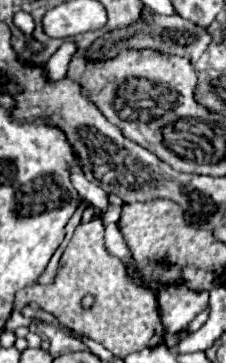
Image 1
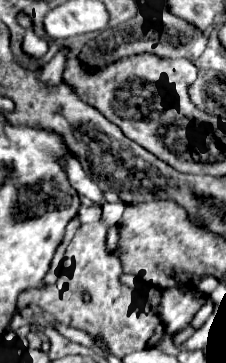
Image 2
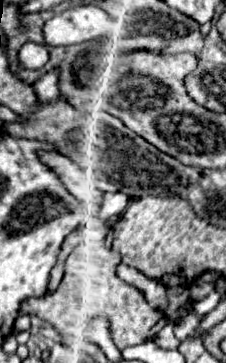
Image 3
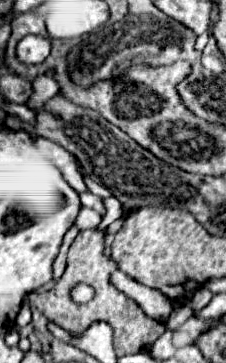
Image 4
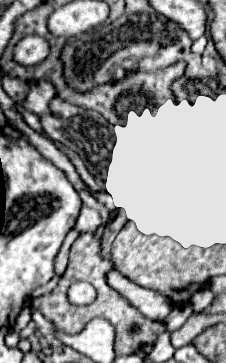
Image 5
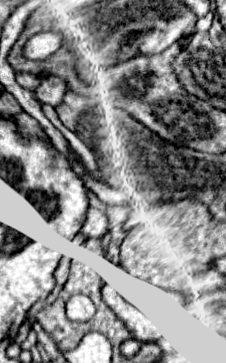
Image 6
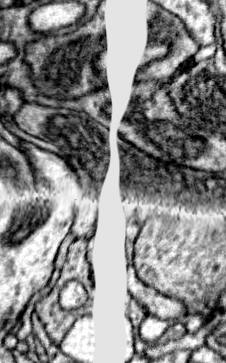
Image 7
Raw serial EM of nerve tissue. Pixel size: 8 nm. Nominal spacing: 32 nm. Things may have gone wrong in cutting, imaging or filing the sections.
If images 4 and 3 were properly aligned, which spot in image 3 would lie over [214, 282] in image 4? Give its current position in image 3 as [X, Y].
[215, 274]

